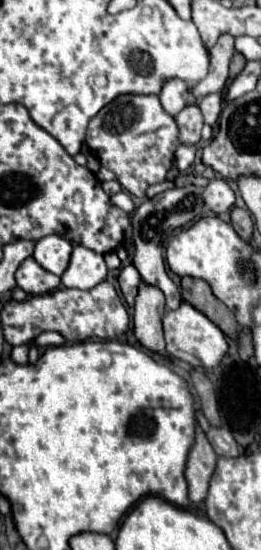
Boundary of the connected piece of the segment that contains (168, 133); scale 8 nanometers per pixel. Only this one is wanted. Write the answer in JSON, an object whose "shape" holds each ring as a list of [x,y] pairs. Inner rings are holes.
{"shape":[[[135,94],[119,96],[111,104],[101,108],[87,126],[85,142],[91,148],[93,156],[101,162],[101,166],[109,168],[119,184],[139,198],[145,196],[145,190],[149,186],[165,180],[179,146],[175,118],[161,108],[159,98]]]}

